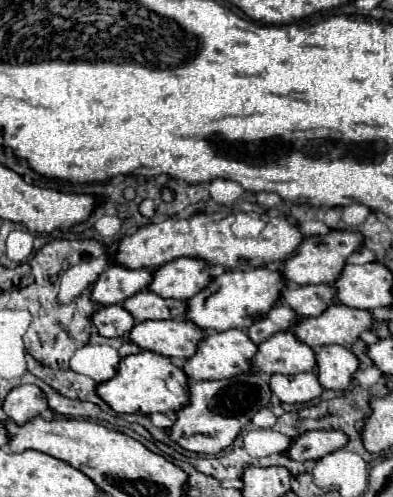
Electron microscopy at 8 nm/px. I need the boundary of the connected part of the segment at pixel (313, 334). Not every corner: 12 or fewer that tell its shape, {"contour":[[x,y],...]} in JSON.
{"contour":[[332,304],[292,332],[310,348],[350,346],[370,328],[368,310]]}

